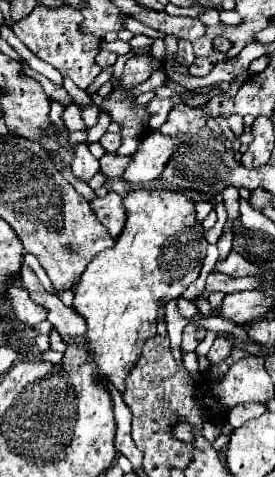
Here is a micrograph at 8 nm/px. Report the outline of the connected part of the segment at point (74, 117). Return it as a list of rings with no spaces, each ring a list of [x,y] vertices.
[[[76,104],[66,106],[66,110],[64,110],[62,116],[64,116],[64,124],[66,124],[66,128],[70,132],[74,132],[74,130],[86,130],[86,124],[84,124],[84,120],[80,116],[80,108]]]

